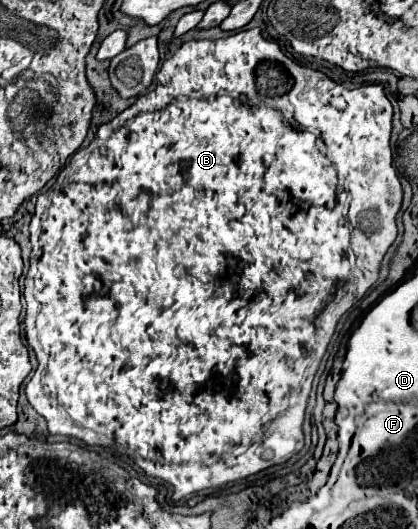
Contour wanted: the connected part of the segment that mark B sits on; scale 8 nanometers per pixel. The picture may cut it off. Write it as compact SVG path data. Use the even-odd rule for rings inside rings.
M260 29L238 31L216 41L192 39L166 59L156 73L156 87L140 95L134 105L118 113L112 121L100 125L94 141L86 149L80 149L58 173L54 185L36 198L34 217L30 221L30 271L24 281L24 299L28 303L24 327L34 353L46 353L36 355L39 364L26 385L28 401L40 413L42 419L38 420L45 423L43 437L76 438L86 445L110 447L120 455L124 455L126 449L126 457L132 457L146 475L158 477L174 487L173 501L181 500L188 493L244 479L298 453L304 446L302 427L312 382L336 329L334 325L354 301L362 299L378 281L380 261L396 239L396 213L402 205L402 187L390 147L392 113L392 103L380 83L368 83L366 89L346 89L322 71L302 67L288 59L278 41L266 41ZM276 65L280 65L286 75L276 75L276 71L282 71ZM266 73L272 73L272 81L262 81Z

